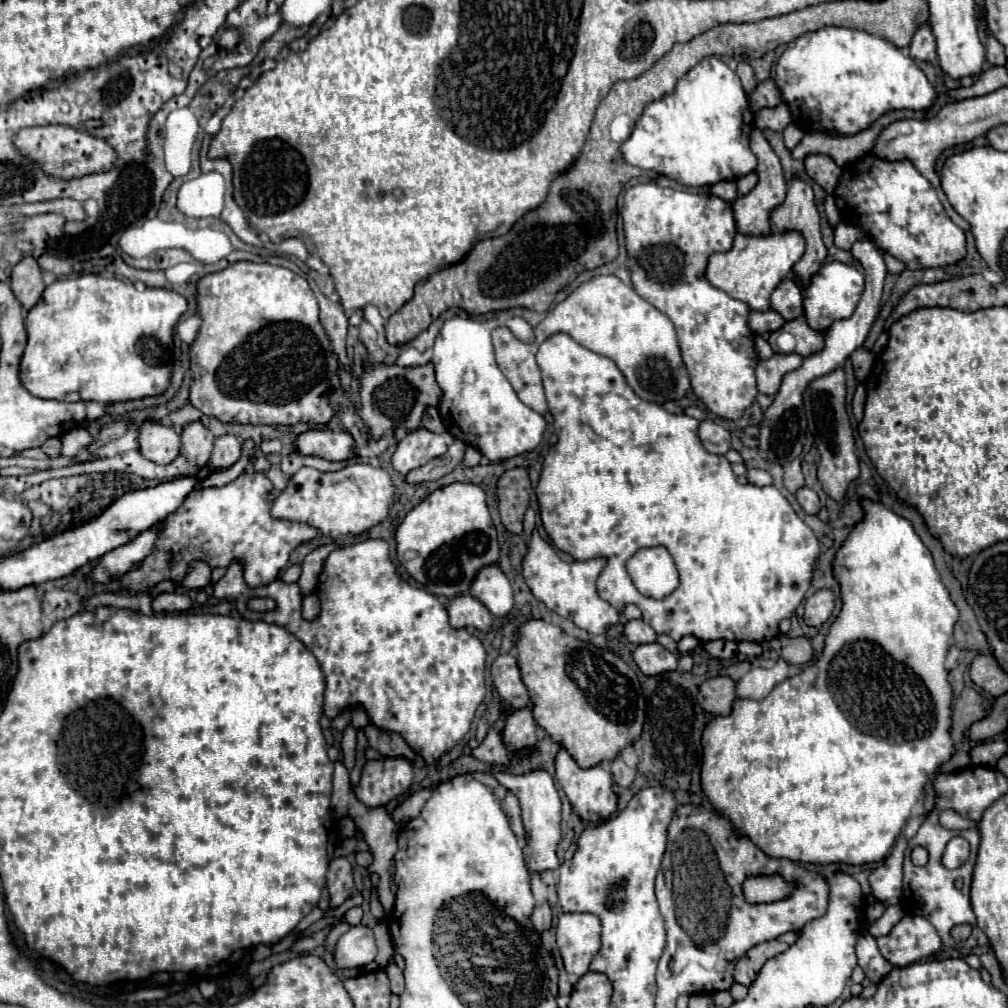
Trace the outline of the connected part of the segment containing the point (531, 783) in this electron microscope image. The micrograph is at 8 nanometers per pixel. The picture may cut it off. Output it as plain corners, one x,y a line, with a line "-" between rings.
533,769
525,775
511,775
511,773
495,773
495,779
509,789
511,793
515,793
515,797
521,803
521,811
523,811
523,825
525,825
525,837
527,843
533,851
533,859
529,861
529,869
535,873
541,873
545,869
557,869
559,861
555,855
557,843
561,841
561,829
559,829
559,821
561,821
561,799
559,793
555,789
555,781
553,777
545,771
545,769

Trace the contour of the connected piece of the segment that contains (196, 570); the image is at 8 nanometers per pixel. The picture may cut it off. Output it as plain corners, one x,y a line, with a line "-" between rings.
193,563
181,585
185,589
205,589
209,583
211,583
211,567
205,563

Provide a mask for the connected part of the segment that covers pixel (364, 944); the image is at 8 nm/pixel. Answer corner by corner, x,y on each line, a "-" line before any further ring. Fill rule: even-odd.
355,925
351,927
341,939
337,941
333,961
339,971
353,969
353,967
365,967
375,959
377,947
373,939
373,929

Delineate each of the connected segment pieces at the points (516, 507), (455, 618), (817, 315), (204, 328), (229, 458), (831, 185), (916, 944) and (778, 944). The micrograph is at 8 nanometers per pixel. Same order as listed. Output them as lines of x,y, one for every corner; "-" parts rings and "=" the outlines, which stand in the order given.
515,467
505,471
497,483
499,513
507,531
521,535
523,533
523,515
529,505
531,481
525,467
=
471,595
453,597
449,601
447,613
451,627
475,627
481,631
489,631
493,623
493,617
487,607
483,607
483,603
479,603
=
839,261
833,263
825,263
809,281
807,287
801,285
799,277
793,275
793,281
801,287
801,295
803,295
803,307
805,307
805,319
809,323
811,329
815,331
827,331
831,327
831,323
839,321
839,319
849,319
861,299
861,293
865,289
865,279
861,275
861,271
857,271
853,265
845,265
=
239,261
227,267
225,271
205,275
197,283
197,313
201,317
201,329
195,337
195,341
189,347
189,367
193,373
193,383
191,383
191,395
189,401
193,407
203,411
209,417
217,417
219,421
225,423
243,423
243,425
297,425
297,423
327,423
333,415
335,409
327,403
327,391
331,387
331,379
337,373
337,361
331,359
331,345
327,339
327,333
319,321
319,307
313,291
309,289
307,281
277,265
269,263
251,263
251,261
=
221,435
215,439
215,447
211,453
213,469
229,469
241,455
241,443
235,435
=
813,154
805,159
805,167
809,177
813,177
829,195
837,189
841,167
829,155
=
903,917
889,935
877,939
881,955
895,967
907,967
915,961
935,955
941,949
941,939
923,917
=
785,933
773,941
765,941
765,943
751,947
735,965
735,975
733,975
735,981
737,983
753,983
753,979
757,977
757,973
761,971
765,961
783,953
791,943
795,943
795,939
797,939
797,933

